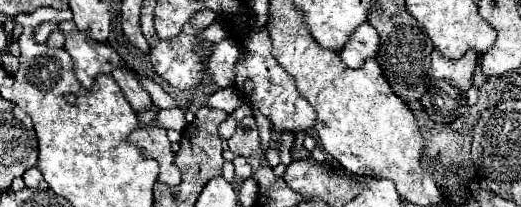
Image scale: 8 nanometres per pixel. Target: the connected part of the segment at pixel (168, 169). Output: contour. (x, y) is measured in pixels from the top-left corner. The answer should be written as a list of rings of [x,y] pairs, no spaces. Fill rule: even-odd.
[[[154,103],[150,105],[150,109],[138,111],[136,115],[138,115],[140,127],[132,131],[128,141],[142,147],[148,157],[156,159],[160,163],[160,181],[174,187],[174,185],[180,185],[180,171],[174,165],[174,153],[170,149],[172,143],[168,141],[166,129],[156,125],[158,111],[160,109],[154,107]]]

